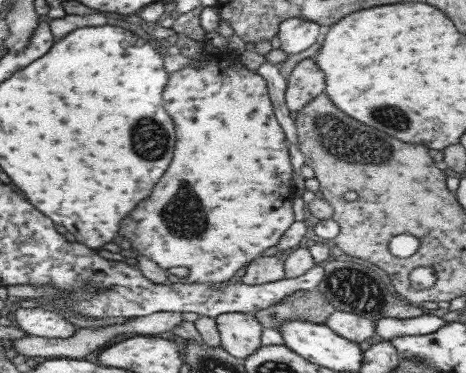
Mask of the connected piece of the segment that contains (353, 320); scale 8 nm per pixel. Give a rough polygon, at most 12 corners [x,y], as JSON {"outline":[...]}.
{"outline":[[338,310],[325,324],[356,343],[372,337],[374,319]]}

